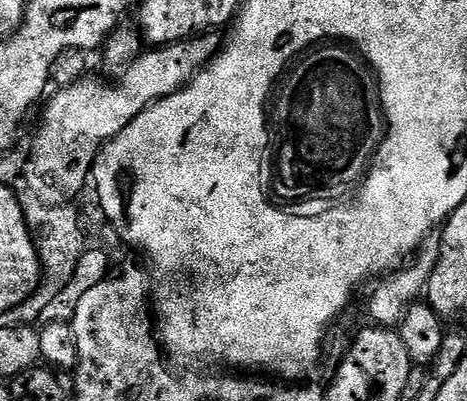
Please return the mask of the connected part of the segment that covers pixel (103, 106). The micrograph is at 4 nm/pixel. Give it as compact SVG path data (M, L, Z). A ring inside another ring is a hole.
M205 33L192 39L180 39L177 43L166 43L156 49L142 50L141 54L120 72L117 79L117 87L113 83L104 83L101 79L81 79L78 83L69 83L62 91L57 91L53 96L48 96L49 104L41 115L41 128L37 131L37 140L34 141L33 159L31 155L31 167L38 171L45 179L53 182L53 187L62 195L62 200L69 201L72 195L77 195L85 187L85 178L90 178L94 170L98 152L104 148L116 135L120 135L139 113L143 113L152 103L159 99L165 99L181 91L191 82L197 74L209 64L209 60L219 50L218 36L213 33Z

